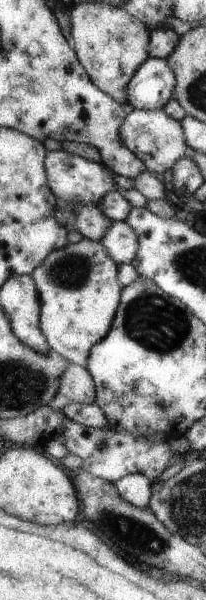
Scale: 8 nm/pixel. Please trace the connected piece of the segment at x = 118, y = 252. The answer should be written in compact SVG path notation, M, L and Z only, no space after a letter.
M113 221L101 243L119 265L134 260L139 240L137 232L126 221Z

